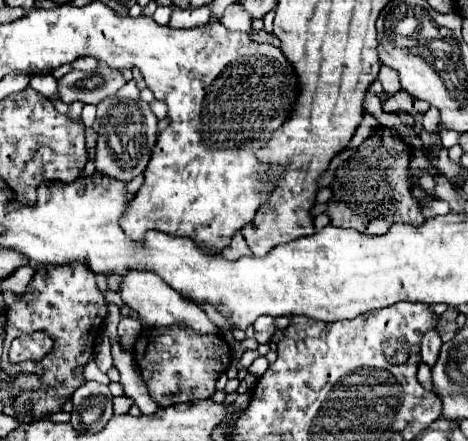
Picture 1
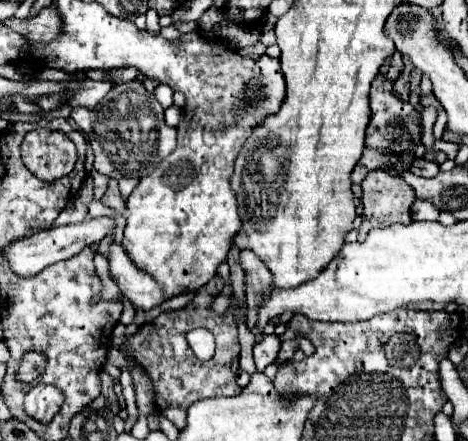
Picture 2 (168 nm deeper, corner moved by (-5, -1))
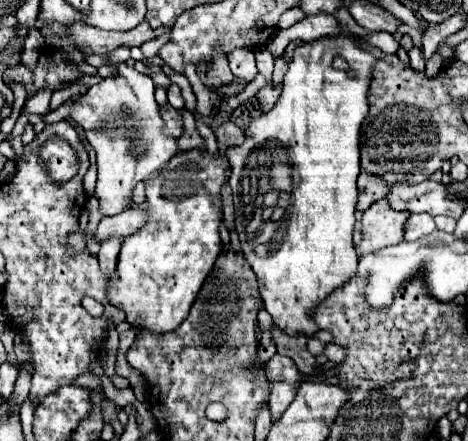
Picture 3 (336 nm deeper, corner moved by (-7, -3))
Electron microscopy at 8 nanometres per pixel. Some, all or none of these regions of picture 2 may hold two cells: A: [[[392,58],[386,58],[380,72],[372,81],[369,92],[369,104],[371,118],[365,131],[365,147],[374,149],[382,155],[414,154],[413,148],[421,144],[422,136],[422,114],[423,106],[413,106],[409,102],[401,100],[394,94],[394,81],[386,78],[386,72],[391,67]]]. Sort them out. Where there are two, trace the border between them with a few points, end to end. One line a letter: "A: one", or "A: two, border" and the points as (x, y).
A: one

